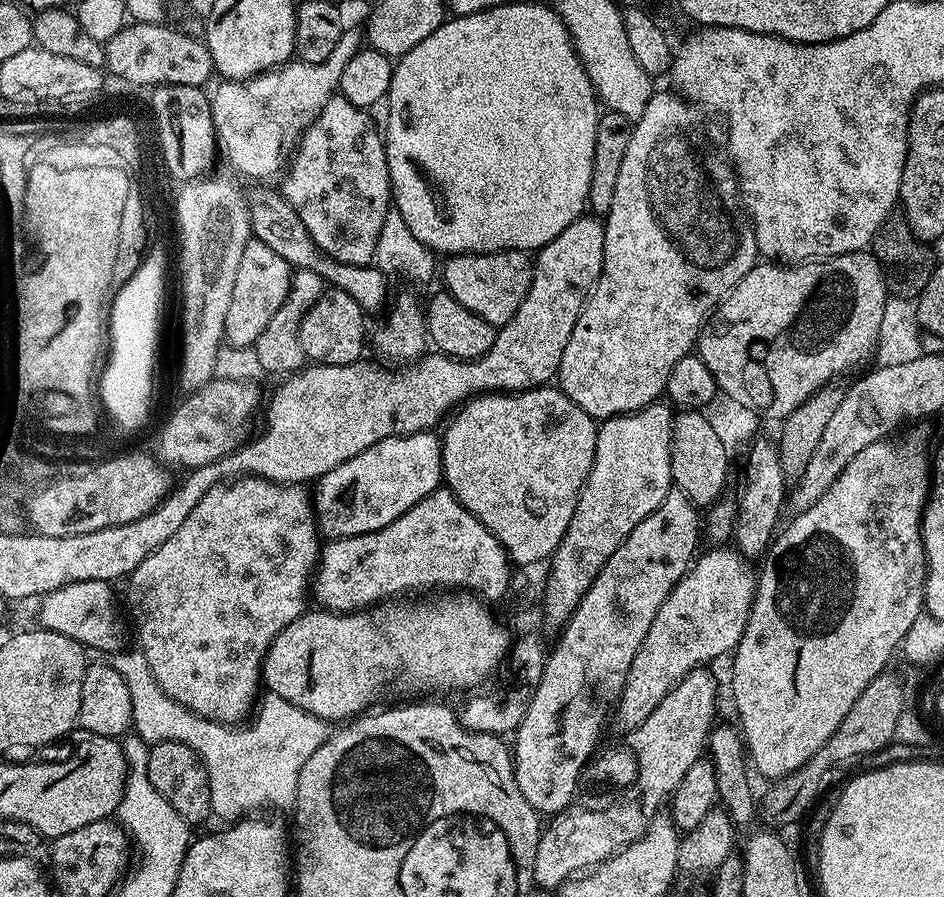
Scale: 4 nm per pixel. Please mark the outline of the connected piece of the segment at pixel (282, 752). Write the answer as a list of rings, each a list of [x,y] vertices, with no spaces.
[[[113,659],[111,661],[112,668],[118,670],[118,674],[122,674],[122,682],[126,682],[126,690],[130,690],[132,728],[135,735],[149,746],[157,744],[160,740],[182,742],[182,746],[190,746],[190,750],[194,750],[194,754],[198,754],[210,782],[210,802],[212,803],[212,816],[215,819],[224,820],[220,822],[235,822],[249,814],[259,813],[256,812],[259,808],[284,808],[287,804],[289,807],[295,801],[298,774],[302,770],[306,758],[310,758],[310,754],[314,754],[314,750],[318,750],[318,746],[322,746],[328,741],[329,721],[286,702],[286,698],[278,698],[278,694],[268,692],[259,697],[254,708],[254,715],[251,717],[252,724],[248,724],[249,722],[219,724],[217,720],[207,720],[196,716],[178,702],[171,700],[154,682],[150,668],[146,666],[144,659],[135,659]]]

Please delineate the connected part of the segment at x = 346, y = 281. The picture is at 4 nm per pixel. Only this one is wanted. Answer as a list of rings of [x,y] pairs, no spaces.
[[[256,186],[248,192],[246,196],[246,211],[248,213],[248,223],[252,225],[252,236],[261,240],[278,258],[282,258],[288,263],[288,267],[293,270],[305,268],[314,270],[318,278],[322,278],[325,285],[342,290],[350,294],[360,305],[361,310],[371,314],[372,311],[385,305],[386,299],[386,276],[379,268],[373,265],[359,264],[339,264],[330,258],[328,254],[321,251],[319,247],[308,237],[308,231],[302,226],[302,220],[288,202],[283,198],[279,191],[270,192],[264,188],[266,186]]]

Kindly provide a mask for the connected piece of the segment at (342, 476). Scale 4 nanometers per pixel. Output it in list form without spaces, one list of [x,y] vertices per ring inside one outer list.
[[[435,431],[415,432],[409,436],[391,436],[382,442],[374,442],[362,454],[354,454],[342,466],[334,466],[325,476],[321,476],[314,488],[314,515],[316,530],[321,537],[328,540],[341,540],[343,536],[370,534],[374,530],[382,530],[394,522],[410,506],[422,502],[442,484],[442,469],[440,467],[440,446],[442,440]]]

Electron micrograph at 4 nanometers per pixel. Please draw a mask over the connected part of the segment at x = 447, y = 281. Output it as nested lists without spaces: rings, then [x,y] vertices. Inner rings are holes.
[[[510,250],[509,252],[482,252],[466,256],[450,256],[443,261],[443,287],[466,310],[478,314],[486,322],[499,326],[510,322],[522,306],[522,298],[526,298],[526,290],[530,290],[532,281],[533,257],[527,252]]]

